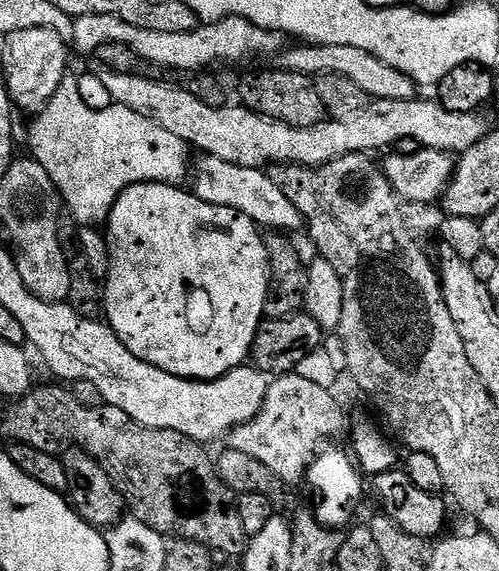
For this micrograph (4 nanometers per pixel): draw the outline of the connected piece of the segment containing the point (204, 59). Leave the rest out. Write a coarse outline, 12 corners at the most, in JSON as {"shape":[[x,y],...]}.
{"shape":[[81,16],[73,46],[125,44],[149,64],[199,70],[280,54],[278,30],[244,18],[193,32],[149,32],[117,16]]}

